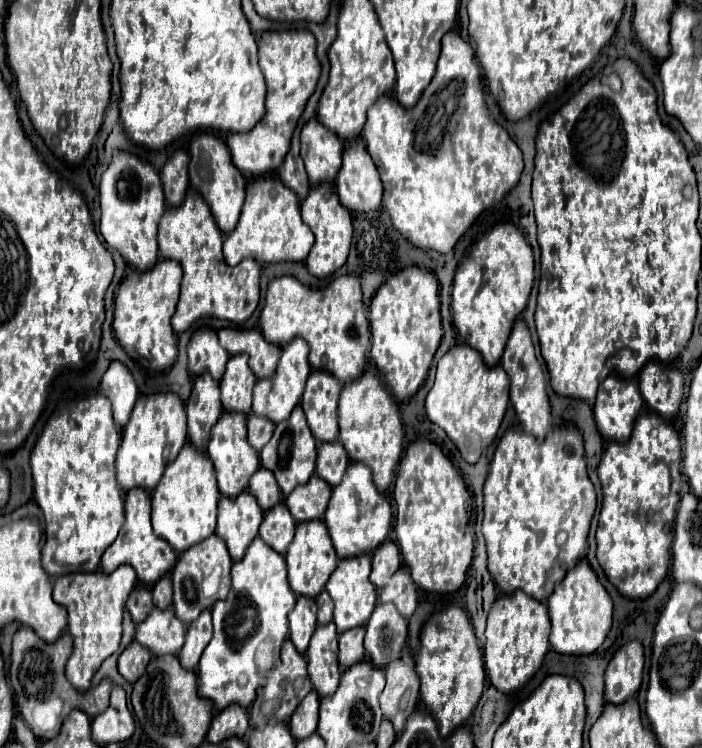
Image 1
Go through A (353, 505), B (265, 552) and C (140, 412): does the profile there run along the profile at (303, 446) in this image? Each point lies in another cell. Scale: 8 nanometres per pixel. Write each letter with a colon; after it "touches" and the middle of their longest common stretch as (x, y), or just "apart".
A: apart
B: apart
C: apart

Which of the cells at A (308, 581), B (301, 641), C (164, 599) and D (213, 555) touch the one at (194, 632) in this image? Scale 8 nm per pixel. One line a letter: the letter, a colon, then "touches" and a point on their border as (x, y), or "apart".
A: apart
B: apart
C: apart
D: touches (198, 614)

